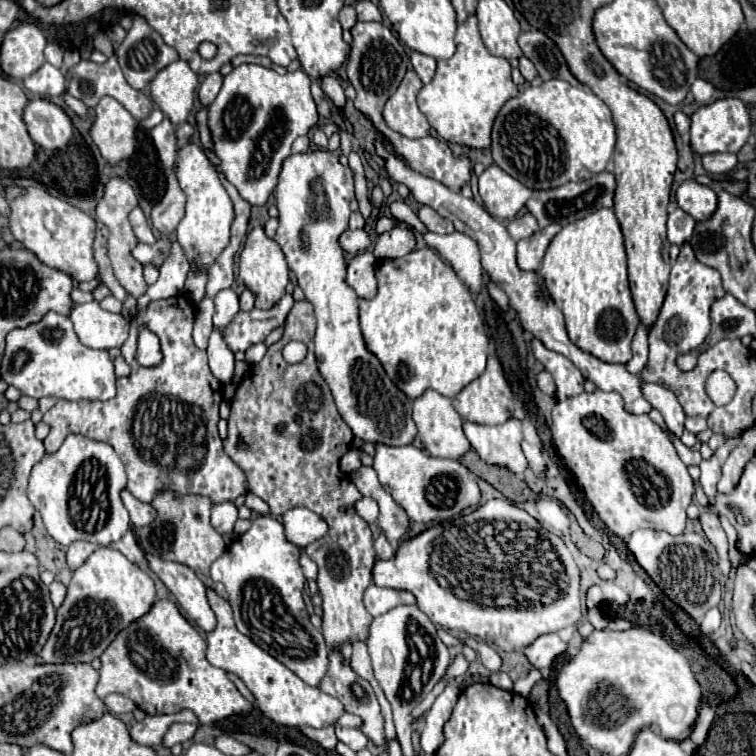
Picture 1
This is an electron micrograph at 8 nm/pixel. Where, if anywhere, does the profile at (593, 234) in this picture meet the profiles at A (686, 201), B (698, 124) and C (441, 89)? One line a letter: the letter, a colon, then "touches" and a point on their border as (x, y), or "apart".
A: apart
B: apart
C: apart

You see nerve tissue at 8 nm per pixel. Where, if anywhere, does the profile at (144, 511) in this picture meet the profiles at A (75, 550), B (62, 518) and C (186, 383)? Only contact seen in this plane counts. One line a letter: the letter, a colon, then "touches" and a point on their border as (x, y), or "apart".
A: apart
B: touches (125, 508)
C: touches (137, 498)

